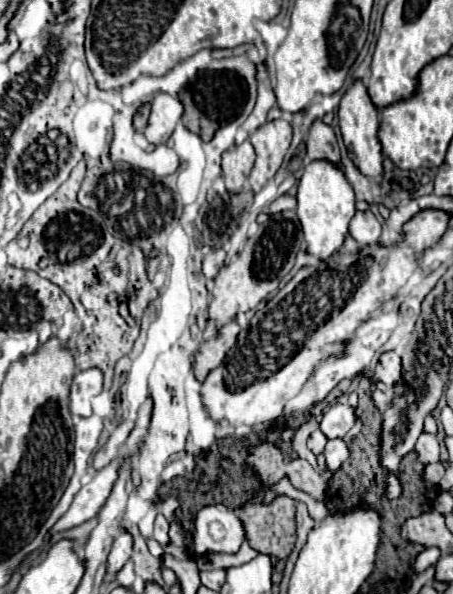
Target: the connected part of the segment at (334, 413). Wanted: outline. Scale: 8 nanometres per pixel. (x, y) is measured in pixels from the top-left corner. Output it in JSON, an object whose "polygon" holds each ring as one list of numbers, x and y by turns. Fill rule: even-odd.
{"polygon":[[333,404,325,414,321,422,321,432,331,440,331,438,343,438,357,422,355,406,349,404]]}

